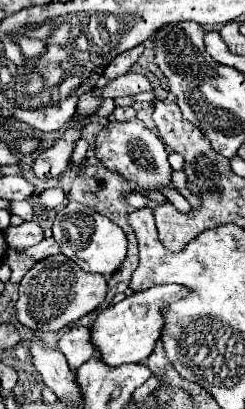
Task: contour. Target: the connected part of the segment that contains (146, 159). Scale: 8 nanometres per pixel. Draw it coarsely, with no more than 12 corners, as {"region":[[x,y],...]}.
{"region":[[111,118],[95,158],[143,190],[175,188],[165,144]]}

